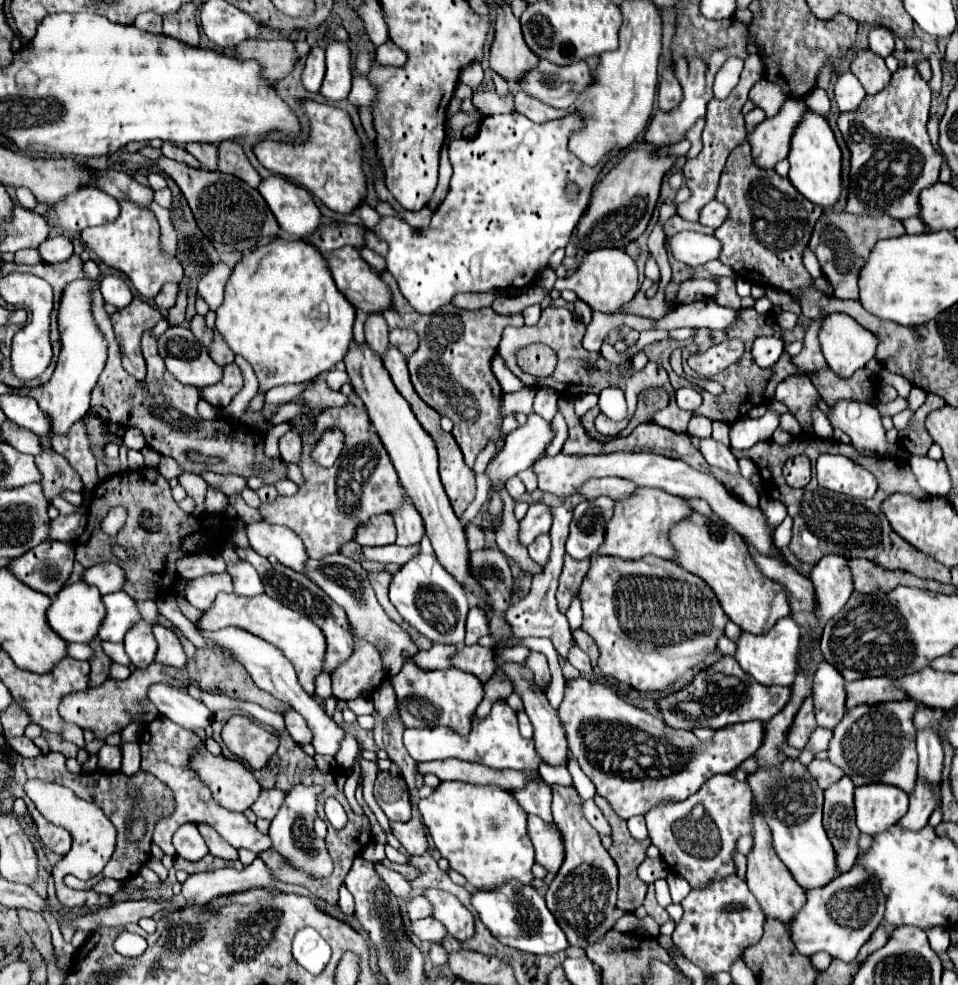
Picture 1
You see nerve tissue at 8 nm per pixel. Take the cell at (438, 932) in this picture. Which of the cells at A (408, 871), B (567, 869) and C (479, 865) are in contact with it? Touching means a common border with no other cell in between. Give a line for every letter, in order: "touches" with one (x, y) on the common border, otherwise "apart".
A: apart
B: apart
C: apart

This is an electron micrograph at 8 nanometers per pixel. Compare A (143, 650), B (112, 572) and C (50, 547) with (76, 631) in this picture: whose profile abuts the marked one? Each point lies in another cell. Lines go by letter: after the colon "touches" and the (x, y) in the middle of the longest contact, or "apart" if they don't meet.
A: apart
B: touches (92, 585)
C: touches (58, 591)

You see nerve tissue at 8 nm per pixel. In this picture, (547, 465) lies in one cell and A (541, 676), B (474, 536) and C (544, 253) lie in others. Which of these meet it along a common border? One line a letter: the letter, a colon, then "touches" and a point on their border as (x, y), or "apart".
A: apart
B: apart
C: apart

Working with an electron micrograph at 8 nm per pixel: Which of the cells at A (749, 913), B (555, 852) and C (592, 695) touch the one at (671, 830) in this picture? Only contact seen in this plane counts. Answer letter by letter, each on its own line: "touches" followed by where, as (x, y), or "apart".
A: touches (713, 879)
B: apart
C: touches (690, 795)

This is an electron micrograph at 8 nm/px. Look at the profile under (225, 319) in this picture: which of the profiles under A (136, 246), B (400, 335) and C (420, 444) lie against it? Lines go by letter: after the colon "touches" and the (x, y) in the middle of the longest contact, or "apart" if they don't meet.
A: apart
B: apart
C: touches (347, 350)

